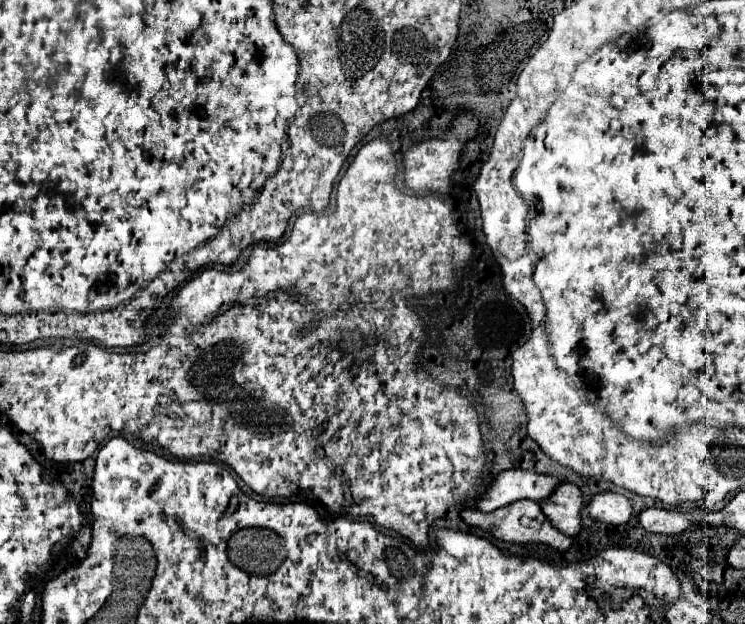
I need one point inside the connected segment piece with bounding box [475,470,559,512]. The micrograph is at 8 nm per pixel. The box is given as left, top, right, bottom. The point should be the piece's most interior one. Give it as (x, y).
(506, 487)

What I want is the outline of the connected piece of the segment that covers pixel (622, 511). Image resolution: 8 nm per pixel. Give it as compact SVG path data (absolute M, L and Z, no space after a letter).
M599 492L587 504L589 516L593 520L601 520L607 524L627 524L633 516L631 502L623 494L615 492Z

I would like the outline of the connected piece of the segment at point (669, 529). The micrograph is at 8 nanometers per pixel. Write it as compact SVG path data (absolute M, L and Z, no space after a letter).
M645 508L639 514L639 522L647 532L653 534L681 534L691 528L685 512L665 508Z

